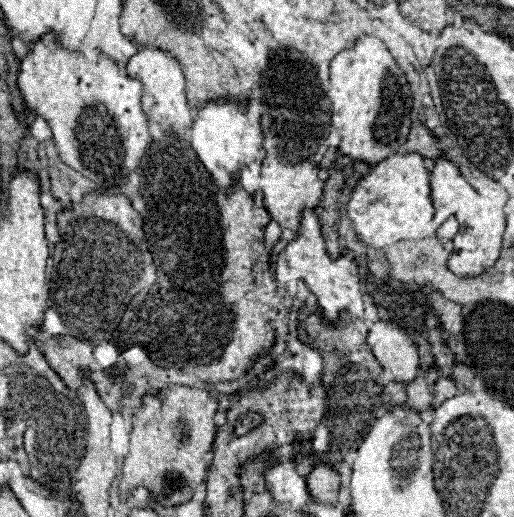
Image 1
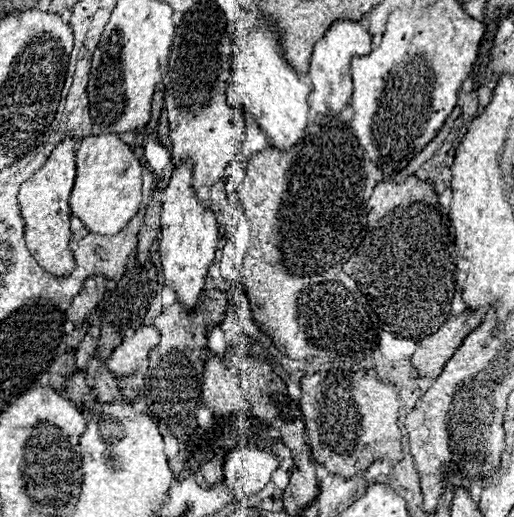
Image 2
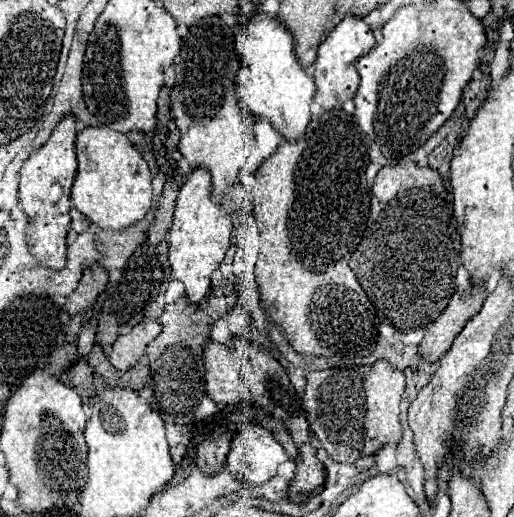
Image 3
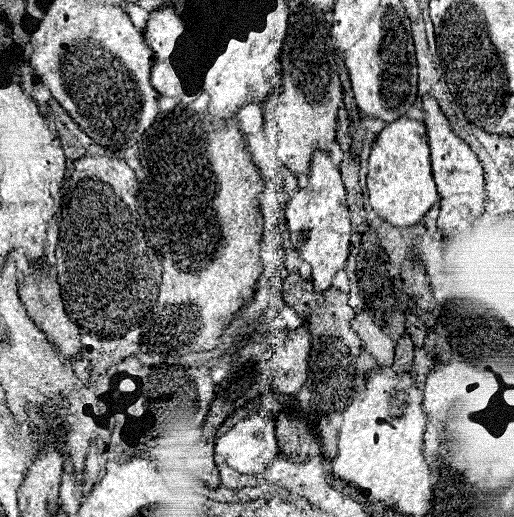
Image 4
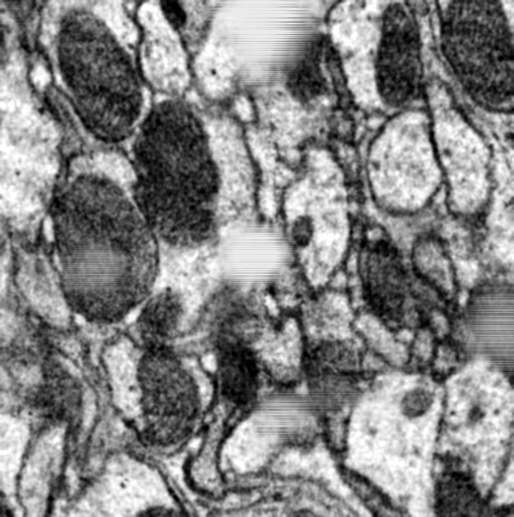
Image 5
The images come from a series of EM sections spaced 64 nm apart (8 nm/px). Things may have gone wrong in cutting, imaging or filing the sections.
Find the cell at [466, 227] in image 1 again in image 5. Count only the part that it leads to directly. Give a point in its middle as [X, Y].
[461, 151]

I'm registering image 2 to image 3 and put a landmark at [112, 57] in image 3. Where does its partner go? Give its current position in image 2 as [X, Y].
[116, 54]

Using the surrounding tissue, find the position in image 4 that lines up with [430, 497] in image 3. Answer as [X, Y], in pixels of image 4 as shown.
[79, 491]

